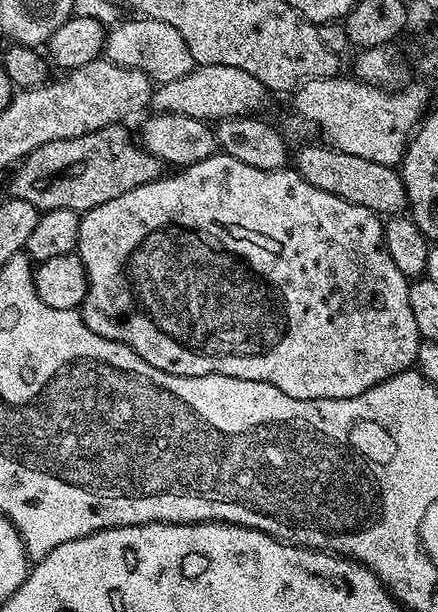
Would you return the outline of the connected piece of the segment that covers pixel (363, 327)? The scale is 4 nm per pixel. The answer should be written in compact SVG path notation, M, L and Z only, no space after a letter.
M217 154L210 158L202 158L202 162L194 162L181 167L173 176L161 175L154 182L146 182L134 190L126 190L119 198L110 198L110 202L102 202L102 206L94 206L89 212L80 217L80 229L78 230L78 242L76 252L88 275L88 293L82 305L82 315L86 326L96 329L102 338L117 340L126 346L130 346L139 356L146 358L150 366L158 366L158 370L166 370L166 374L178 374L179 376L229 376L230 378L242 378L254 382L266 382L278 386L282 394L290 394L290 398L299 400L329 400L330 398L354 398L366 390L370 390L383 380L398 375L400 372L409 371L415 365L418 358L418 350L422 343L422 337L418 330L418 322L414 322L414 314L410 310L410 294L408 293L409 277L401 276L397 268L393 268L390 254L384 249L384 226L381 217L375 212L366 210L366 206L358 206L354 202L346 202L334 194L326 194L326 190L318 190L318 186L310 186L291 167L285 166L278 170L258 170L255 166L246 166L246 162L238 162L238 158L230 158L223 154Z

